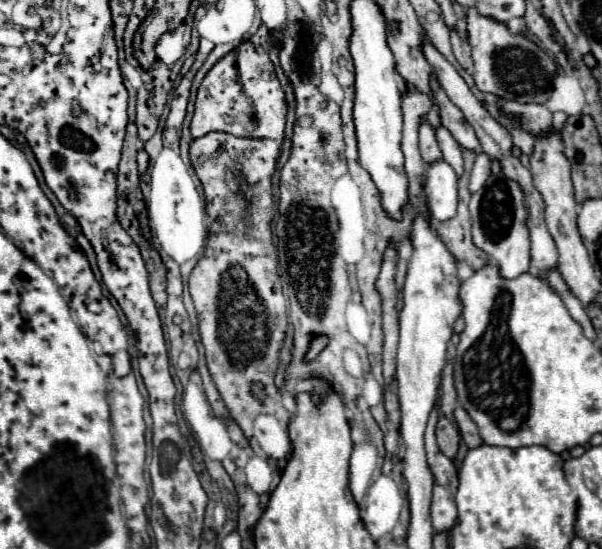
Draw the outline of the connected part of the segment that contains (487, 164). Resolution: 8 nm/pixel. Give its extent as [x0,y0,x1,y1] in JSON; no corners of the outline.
[469,152,491,192]

